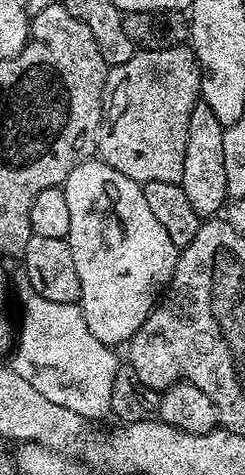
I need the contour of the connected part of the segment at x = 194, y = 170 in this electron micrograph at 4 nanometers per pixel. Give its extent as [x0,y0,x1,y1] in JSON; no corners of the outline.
[181,100,229,220]

